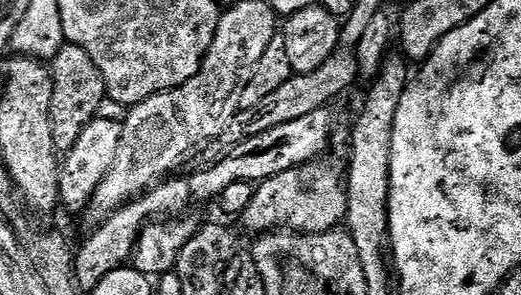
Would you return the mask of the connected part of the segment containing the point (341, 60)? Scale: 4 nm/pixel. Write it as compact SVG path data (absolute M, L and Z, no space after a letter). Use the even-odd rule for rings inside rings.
M342 52L334 55L334 72L330 72L330 76L322 76L322 72L308 72L302 75L291 75L289 80L284 82L284 86L280 86L280 90L272 90L272 94L268 94L268 98L264 98L264 102L256 102L256 106L251 108L242 108L235 115L234 121L226 127L224 132L218 135L217 140L211 140L209 144L201 149L202 164L209 166L219 164L222 157L233 153L234 147L240 142L244 142L248 138L252 138L256 134L264 134L264 130L272 130L276 126L284 126L284 122L296 122L296 118L304 118L304 114L312 114L318 108L327 107L331 102L329 100L336 99L340 94L344 93L359 77L357 57L348 52Z

